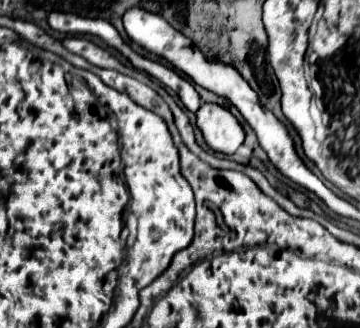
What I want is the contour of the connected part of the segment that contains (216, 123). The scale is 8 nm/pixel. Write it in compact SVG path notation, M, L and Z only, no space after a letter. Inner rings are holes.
M216 103L200 105L196 111L196 125L212 151L232 155L244 141L244 131L236 117Z

